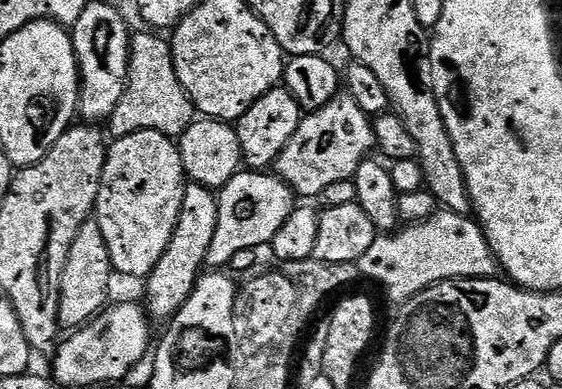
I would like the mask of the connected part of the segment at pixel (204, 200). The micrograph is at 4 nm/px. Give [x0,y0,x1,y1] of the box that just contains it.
[146,183,220,318]

